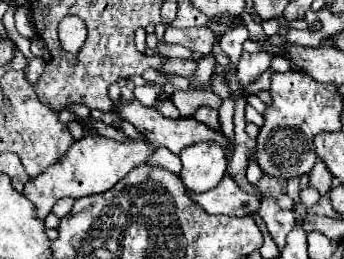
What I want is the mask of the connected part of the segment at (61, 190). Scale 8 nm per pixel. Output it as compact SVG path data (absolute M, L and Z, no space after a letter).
M88 134L72 144L72 150L68 150L68 158L64 158L60 166L50 166L44 174L40 174L40 178L32 178L26 184L24 194L34 204L36 218L44 220L60 198L82 198L82 196L102 194L110 190L118 180L122 180L130 170L144 164L152 156L152 152L154 150L140 138L130 138L128 142L116 142L100 134Z

